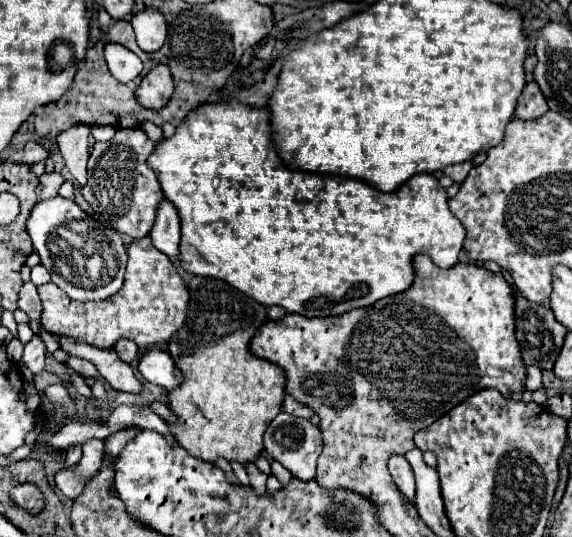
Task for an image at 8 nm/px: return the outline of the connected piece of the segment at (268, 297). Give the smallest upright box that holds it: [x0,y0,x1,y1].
[149,101,465,317]

